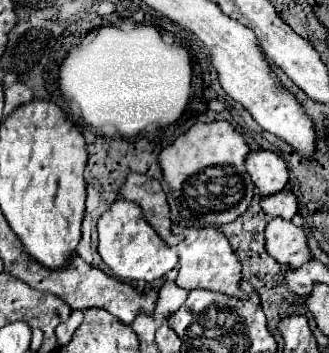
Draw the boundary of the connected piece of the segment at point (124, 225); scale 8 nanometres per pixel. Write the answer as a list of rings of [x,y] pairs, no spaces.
[[[118,198],[108,212],[98,220],[98,252],[106,266],[114,272],[116,278],[126,282],[152,282],[178,264],[178,254],[174,248],[168,248],[164,240],[158,238],[156,230],[144,220],[142,210],[136,202]]]

